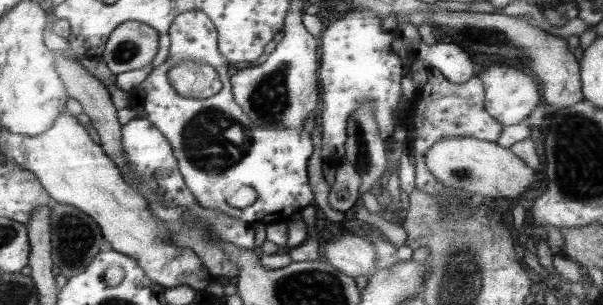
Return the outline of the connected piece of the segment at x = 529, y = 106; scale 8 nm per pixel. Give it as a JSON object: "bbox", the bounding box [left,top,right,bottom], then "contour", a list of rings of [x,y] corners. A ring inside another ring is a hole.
{"bbox":[479,61,541,126],"contour":[[[493,61],[487,68],[479,70],[479,81],[486,91],[485,105],[491,116],[503,126],[513,126],[525,122],[541,102],[539,84],[535,78],[515,66]]]}

